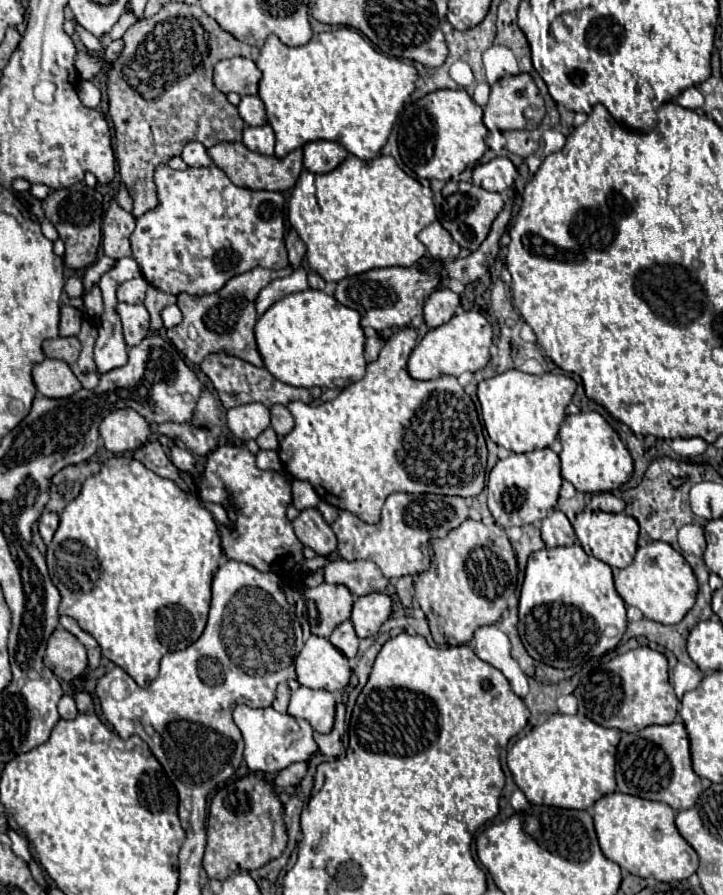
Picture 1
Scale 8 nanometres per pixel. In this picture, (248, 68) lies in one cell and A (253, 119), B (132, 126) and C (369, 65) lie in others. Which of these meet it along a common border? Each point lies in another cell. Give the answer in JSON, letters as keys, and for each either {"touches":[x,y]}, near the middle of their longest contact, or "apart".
{"A":{"touches":[249,95]},"B":{"touches":[219,61]},"C":{"touches":[259,78]}}

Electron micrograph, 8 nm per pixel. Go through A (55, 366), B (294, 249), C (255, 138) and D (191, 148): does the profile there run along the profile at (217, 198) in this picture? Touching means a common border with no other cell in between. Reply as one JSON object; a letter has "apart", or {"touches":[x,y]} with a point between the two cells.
{"A":"apart","B":{"touches":[286,247]},"C":"apart","D":{"touches":[200,166]}}

